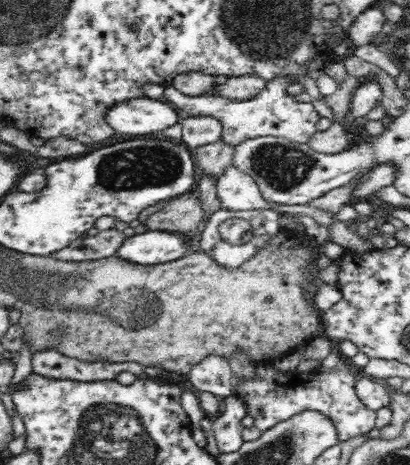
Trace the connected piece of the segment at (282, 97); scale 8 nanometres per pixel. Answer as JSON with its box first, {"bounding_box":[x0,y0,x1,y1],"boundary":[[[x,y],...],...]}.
{"bounding_box":[163,76,319,146],"boundary":[[[280,76],[267,80],[265,88],[250,100],[233,100],[221,96],[218,93],[204,94],[199,96],[186,95],[171,85],[164,87],[163,97],[173,106],[175,111],[178,109],[186,113],[186,117],[212,115],[222,122],[222,140],[237,146],[239,143],[262,136],[274,136],[286,138],[290,141],[308,144],[314,133],[318,131],[316,121],[319,114],[314,110],[312,102],[298,102],[294,96],[288,95],[286,89],[293,87],[294,76]]]}

